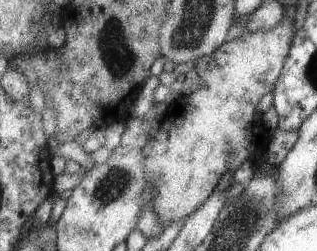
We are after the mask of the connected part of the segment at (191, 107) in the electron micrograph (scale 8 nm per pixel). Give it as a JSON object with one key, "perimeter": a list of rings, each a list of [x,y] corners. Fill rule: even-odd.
{"perimeter":[[[285,18],[279,26],[267,32],[253,32],[235,40],[226,41],[213,54],[198,59],[195,65],[200,77],[200,87],[188,95],[181,95],[167,106],[161,130],[151,144],[144,146],[145,166],[159,194],[154,201],[154,212],[163,228],[178,218],[191,216],[219,184],[225,170],[239,170],[245,162],[257,162],[266,156],[275,127],[269,116],[259,113],[259,102],[267,92],[274,91],[284,70],[284,64],[292,48],[295,19]]]}

